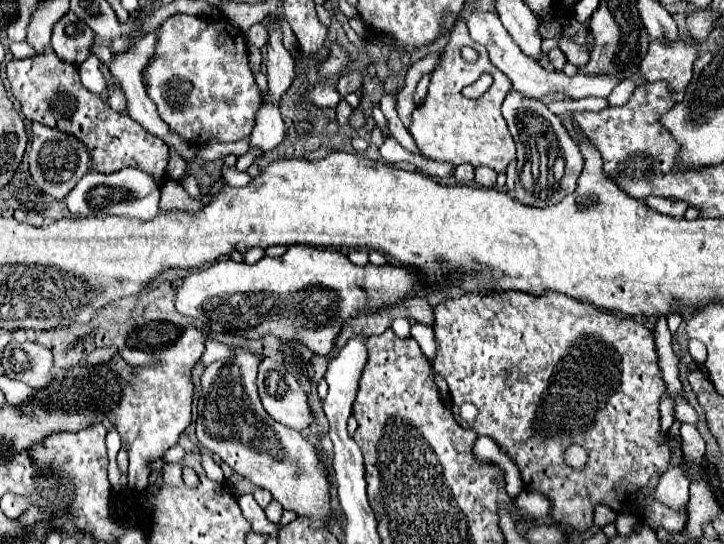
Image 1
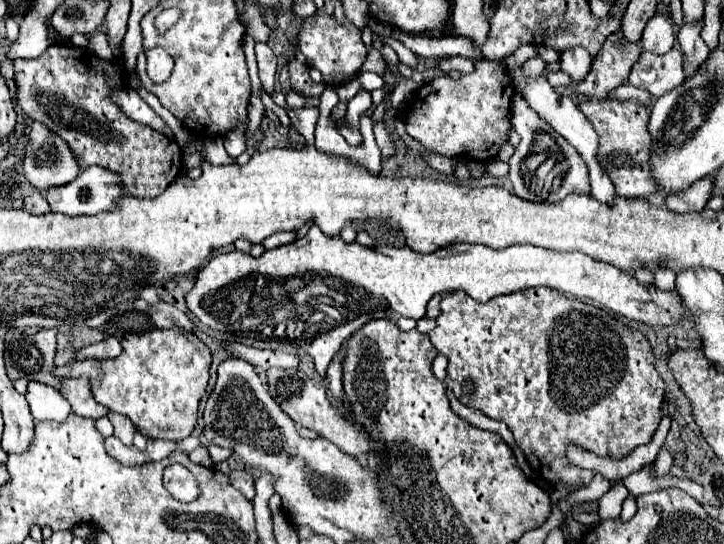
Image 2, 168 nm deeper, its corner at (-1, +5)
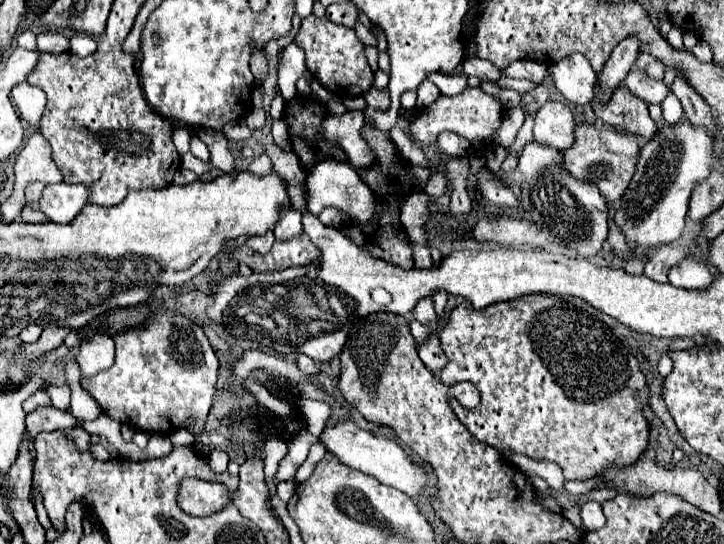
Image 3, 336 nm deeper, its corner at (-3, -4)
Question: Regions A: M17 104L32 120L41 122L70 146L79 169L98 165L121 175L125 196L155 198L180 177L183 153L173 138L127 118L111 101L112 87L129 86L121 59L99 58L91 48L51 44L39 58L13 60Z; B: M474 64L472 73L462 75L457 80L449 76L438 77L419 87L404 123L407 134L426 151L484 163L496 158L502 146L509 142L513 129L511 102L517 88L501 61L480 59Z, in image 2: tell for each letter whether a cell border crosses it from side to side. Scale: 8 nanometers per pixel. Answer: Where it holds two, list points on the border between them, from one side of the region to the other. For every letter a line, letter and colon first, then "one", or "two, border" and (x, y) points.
A: one
B: one

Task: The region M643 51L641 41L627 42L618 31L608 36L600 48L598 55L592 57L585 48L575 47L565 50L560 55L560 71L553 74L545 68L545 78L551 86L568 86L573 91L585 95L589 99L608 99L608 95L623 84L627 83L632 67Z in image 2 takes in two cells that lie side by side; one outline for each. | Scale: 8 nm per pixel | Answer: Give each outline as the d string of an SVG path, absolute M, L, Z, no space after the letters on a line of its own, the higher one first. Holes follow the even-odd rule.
M618 31L606 38L598 55L593 57L590 72L588 72L581 82L572 82L565 72L562 71L553 74L548 68L545 68L545 78L548 79L549 84L553 87L568 86L573 91L585 95L589 99L608 99L608 95L613 90L627 83L632 67L638 61L642 51L641 41L627 42L624 36L622 36L622 31Z
M575 47L563 51L559 60L560 71L565 72L572 82L578 83L590 72L593 57L585 48Z

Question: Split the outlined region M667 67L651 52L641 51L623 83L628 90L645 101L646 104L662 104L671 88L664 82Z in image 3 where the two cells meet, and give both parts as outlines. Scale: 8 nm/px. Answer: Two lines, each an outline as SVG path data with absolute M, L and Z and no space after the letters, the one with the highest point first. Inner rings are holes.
M646 51L639 52L635 68L658 80L663 80L665 69L667 69L657 56Z
M632 68L623 83L630 92L640 97L646 104L662 104L671 92L670 85L664 80L654 79L638 68Z

